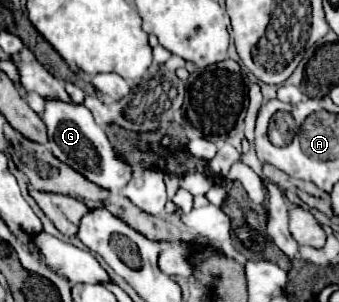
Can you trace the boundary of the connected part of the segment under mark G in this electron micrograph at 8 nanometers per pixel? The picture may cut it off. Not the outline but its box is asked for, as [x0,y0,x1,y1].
[41,100,133,190]

